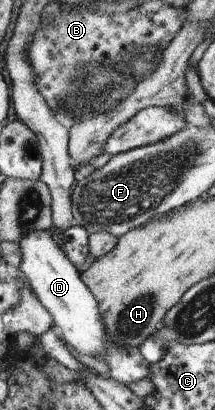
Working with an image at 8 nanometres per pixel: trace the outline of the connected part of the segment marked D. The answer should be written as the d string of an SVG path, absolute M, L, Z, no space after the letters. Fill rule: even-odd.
M48 230L27 231L19 240L21 261L17 269L26 276L27 282L36 299L47 309L53 320L53 327L65 346L73 348L79 354L87 354L107 364L107 374L117 384L129 386L141 378L149 376L149 363L140 355L138 348L123 348L105 336L105 326L99 316L95 297L81 280L78 270L67 260L62 249L55 244Z

